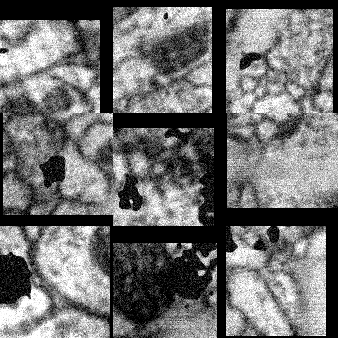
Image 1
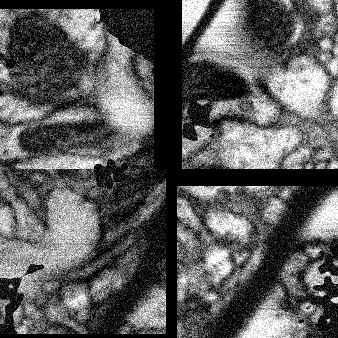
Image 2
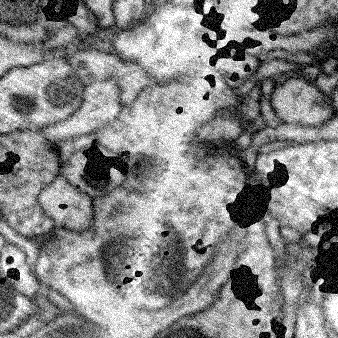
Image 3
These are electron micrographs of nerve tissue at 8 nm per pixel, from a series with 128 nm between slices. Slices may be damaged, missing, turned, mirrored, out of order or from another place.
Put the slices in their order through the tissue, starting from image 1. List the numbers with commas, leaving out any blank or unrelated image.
1, 3, 2

